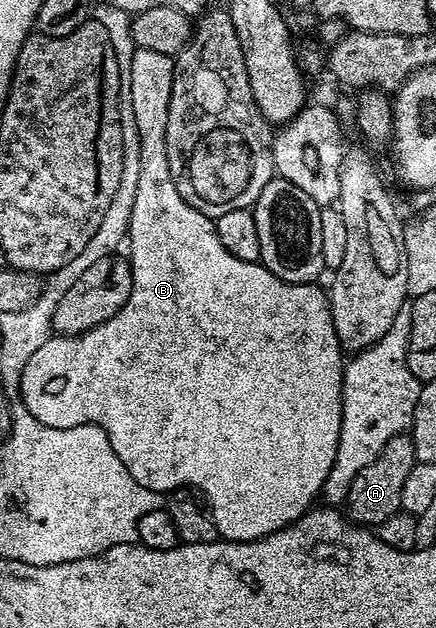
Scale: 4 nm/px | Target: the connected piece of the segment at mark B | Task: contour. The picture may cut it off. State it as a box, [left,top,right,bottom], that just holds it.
[19,140,346,542]

